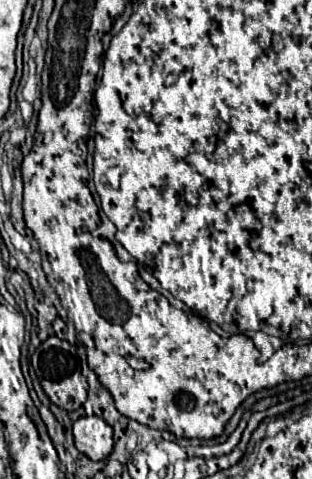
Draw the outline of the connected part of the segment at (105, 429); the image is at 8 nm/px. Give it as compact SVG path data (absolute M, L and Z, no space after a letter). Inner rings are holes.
M83 416L73 424L75 446L91 460L105 460L115 446L113 430L99 416Z

